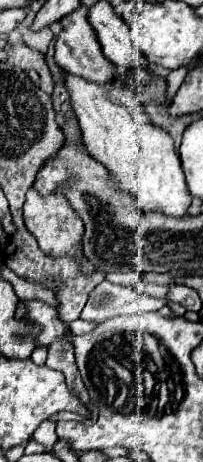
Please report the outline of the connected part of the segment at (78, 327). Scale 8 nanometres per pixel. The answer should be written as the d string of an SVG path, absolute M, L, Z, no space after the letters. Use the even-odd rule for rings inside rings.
M79 318L79 319L73 321L69 327L73 334L84 335L84 334L92 331L93 329L95 329L96 326L97 326L97 324L95 324L95 323L90 323L90 322L84 321Z

